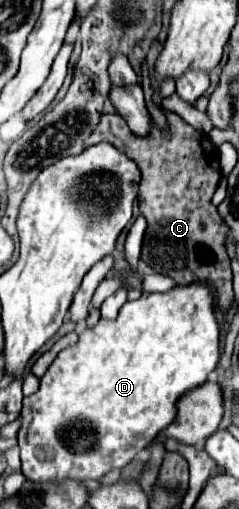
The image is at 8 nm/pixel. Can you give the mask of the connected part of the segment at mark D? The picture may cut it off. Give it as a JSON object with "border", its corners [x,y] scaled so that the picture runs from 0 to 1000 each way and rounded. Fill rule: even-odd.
{"border":[[[808,554],[808,558],[782,558],[782,562],[732,562],[699,574],[640,574],[640,578],[615,578],[607,585],[590,582],[582,589],[548,589],[548,593],[531,589],[515,597],[515,605],[498,609],[481,629],[414,625],[414,633],[389,644],[356,644],[331,656],[322,676],[255,688],[238,695],[230,711],[188,731],[188,739],[172,743],[172,762],[146,774],[96,782],[96,809],[88,809],[96,829],[88,829],[88,845],[79,845],[79,880],[88,880],[96,931],[138,947],[247,947],[247,943],[272,943],[272,939],[297,939],[297,943],[347,943],[347,939],[423,943],[448,927],[506,923],[590,884],[607,884],[674,845],[690,845],[732,825],[741,786],[766,774],[782,774],[808,758],[858,754],[866,739],[908,723],[908,711],[916,711],[916,637],[908,637],[908,621],[900,621],[891,574],[866,558]]]}

